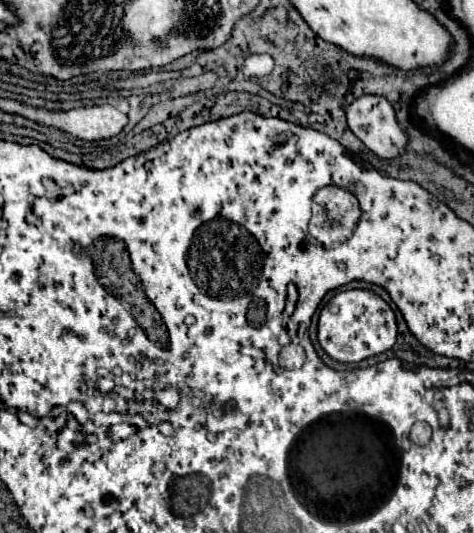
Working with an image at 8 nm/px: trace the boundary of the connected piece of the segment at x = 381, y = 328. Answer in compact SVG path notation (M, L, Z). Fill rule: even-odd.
M346 290L338 292L320 314L318 340L330 358L340 362L360 362L384 350L390 350L396 342L396 316L392 308L370 290Z

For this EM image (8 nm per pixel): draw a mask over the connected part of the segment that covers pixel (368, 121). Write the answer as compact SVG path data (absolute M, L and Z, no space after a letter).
M360 96L346 108L346 116L350 130L378 158L396 158L408 142L386 98Z

